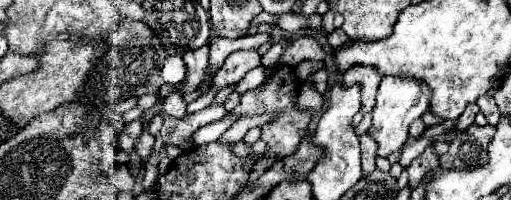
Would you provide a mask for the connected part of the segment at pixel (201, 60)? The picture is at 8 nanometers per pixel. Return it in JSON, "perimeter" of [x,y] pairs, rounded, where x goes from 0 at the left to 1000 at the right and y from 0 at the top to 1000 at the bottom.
{"perimeter":[[[395,230],[387,250],[368,250],[360,270],[360,330],[364,330],[364,390],[356,420],[348,420],[344,460],[380,460],[399,390],[399,350],[407,330],[407,230]]]}

